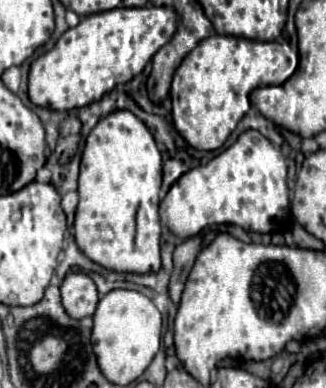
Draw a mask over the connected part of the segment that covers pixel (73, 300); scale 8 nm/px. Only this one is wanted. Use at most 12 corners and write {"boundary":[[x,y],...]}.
{"boundary":[[82,272],[60,286],[64,310],[76,320],[92,316],[96,284]]}

